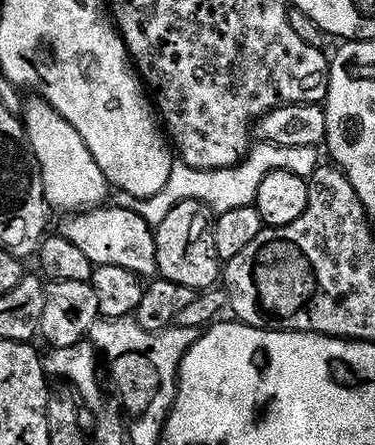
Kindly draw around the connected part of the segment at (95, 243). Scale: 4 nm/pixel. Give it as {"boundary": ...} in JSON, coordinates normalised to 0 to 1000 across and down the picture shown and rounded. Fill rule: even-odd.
{"boundary":[[[285,461],[277,470],[211,479],[181,492],[173,530],[240,582],[245,598],[333,600],[373,618],[389,616],[389,604],[416,602],[413,526],[405,508],[357,467]]]}

